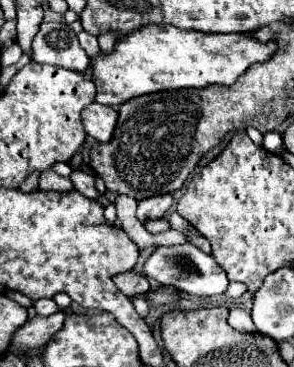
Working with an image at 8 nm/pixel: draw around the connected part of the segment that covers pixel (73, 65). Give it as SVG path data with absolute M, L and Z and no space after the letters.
M63 21L41 23L41 45L33 43L33 55L41 51L41 63L57 65L71 71L85 71L89 65L87 53L81 49L77 35Z

